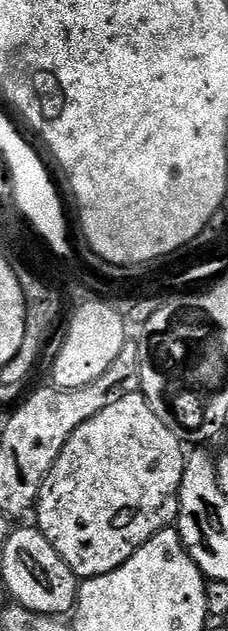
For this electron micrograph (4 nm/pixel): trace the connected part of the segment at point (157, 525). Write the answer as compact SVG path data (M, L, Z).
M143 393L128 394L113 398L102 413L94 413L90 421L74 429L36 498L35 526L81 580L118 569L139 547L146 545L150 537L173 526L180 514L185 444L158 421L158 413L150 409Z

